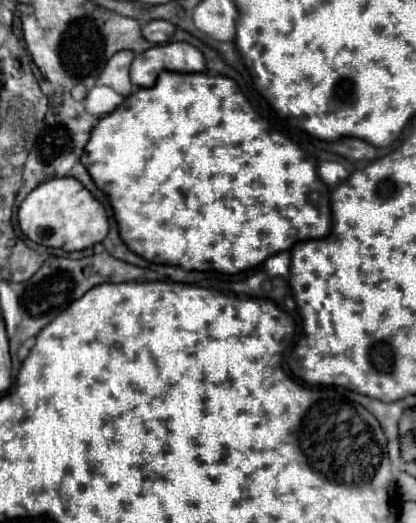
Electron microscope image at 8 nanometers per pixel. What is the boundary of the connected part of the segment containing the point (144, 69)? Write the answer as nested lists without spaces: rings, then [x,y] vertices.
[[[170,42],[154,46],[138,54],[130,66],[132,84],[138,88],[150,88],[162,70],[170,72],[204,72],[204,56],[188,42]]]

